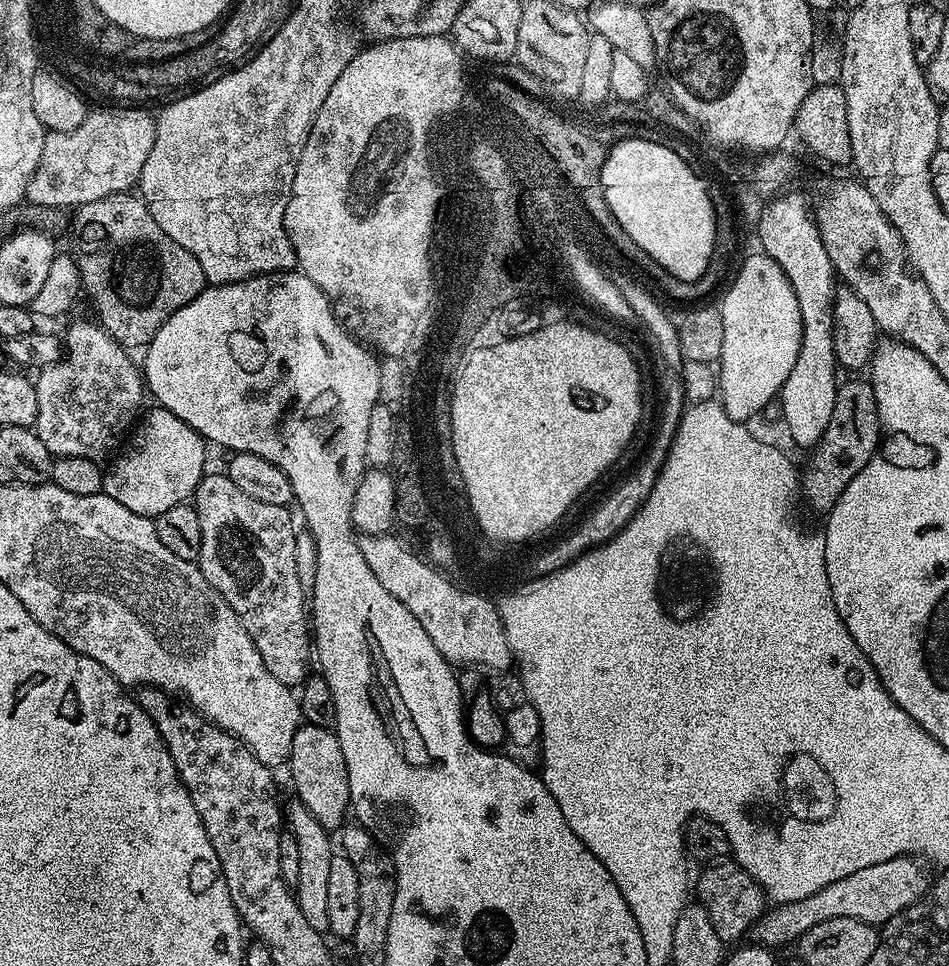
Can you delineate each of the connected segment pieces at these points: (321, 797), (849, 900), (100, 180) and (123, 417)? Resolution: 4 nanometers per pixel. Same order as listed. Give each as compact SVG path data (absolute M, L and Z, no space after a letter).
M301 723L294 734L286 768L292 771L292 784L296 787L295 799L304 804L306 810L314 814L314 818L318 818L322 827L339 829L350 812L350 786L346 774L346 758L342 758L342 746L335 731Z
M911 855L899 856L866 866L866 870L854 870L854 874L838 878L838 882L830 882L830 886L822 886L822 890L818 890L818 894L810 894L810 898L769 907L754 925L755 943L779 950L783 944L793 945L799 941L800 935L810 930L810 926L818 926L818 922L826 922L830 918L854 918L858 922L883 926L928 891L930 876L920 869L920 864L921 861Z
M108 106L101 112L89 111L88 116L78 126L69 132L48 132L44 137L42 158L28 183L29 205L38 208L75 210L81 204L94 202L98 198L106 198L110 194L126 192L137 187L142 166L146 166L146 158L150 158L150 150L156 137L156 121L151 111L140 106Z
M80 320L69 326L68 333L63 333L62 336L60 360L43 369L37 375L40 377L35 377L38 418L34 431L38 438L42 438L42 442L46 442L46 450L50 450L53 457L73 456L100 462L107 452L115 453L125 443L126 437L137 423L138 413L141 411L140 403L144 396L146 400L146 385L137 361L135 364L128 357L131 356L129 349L119 344L99 323L89 320Z

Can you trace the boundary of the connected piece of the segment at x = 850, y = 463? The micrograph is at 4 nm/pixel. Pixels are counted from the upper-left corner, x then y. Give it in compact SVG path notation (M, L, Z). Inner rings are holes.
M867 379L848 380L839 385L834 398L834 414L830 414L830 422L822 434L822 438L817 442L815 448L811 449L808 465L802 468L802 496L808 499L808 504L814 511L820 514L827 514L838 502L842 490L870 462L870 458L877 452L882 443L882 429L880 426L880 415L878 414L878 402L874 398L874 390Z

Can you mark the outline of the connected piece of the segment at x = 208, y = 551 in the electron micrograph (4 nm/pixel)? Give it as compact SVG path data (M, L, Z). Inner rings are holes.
M206 474L200 479L194 493L194 507L202 526L200 573L240 615L246 634L250 634L258 654L262 654L262 662L266 662L266 670L283 684L303 684L310 675L310 616L306 611L306 588L300 585L300 572L296 569L296 532L292 529L289 509L270 506L270 502L258 502L258 498L250 498L250 494L242 494L226 474Z

